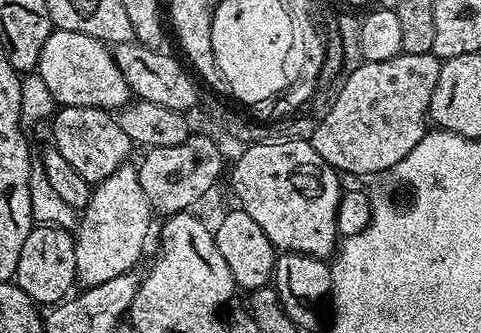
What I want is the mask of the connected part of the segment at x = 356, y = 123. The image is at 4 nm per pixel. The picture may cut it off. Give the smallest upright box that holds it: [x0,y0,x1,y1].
[310,52,442,176]

